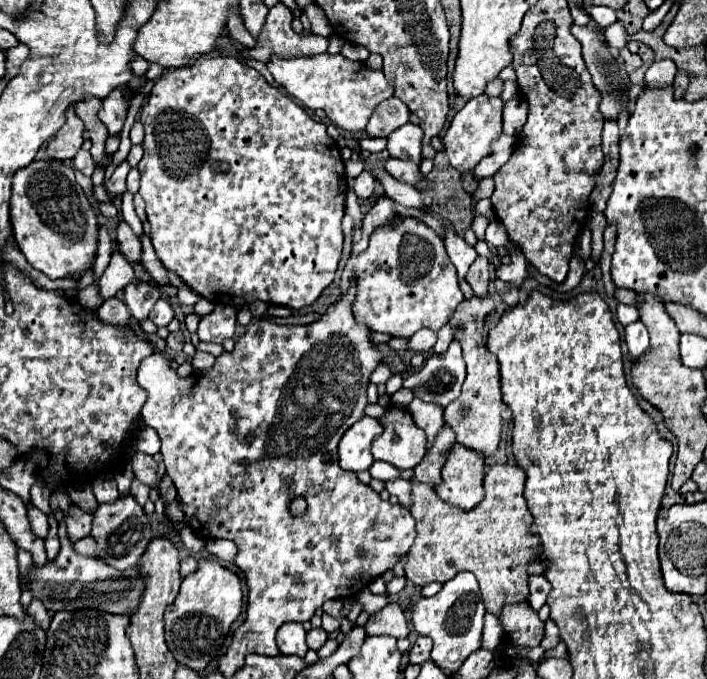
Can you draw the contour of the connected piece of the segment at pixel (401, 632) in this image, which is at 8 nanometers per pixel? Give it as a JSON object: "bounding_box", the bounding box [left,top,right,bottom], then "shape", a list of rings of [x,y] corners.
{"bounding_box":[365,603,409,639],"shape":[[[397,603],[385,605],[381,611],[373,613],[369,621],[365,623],[365,633],[371,635],[391,635],[395,639],[403,639],[409,635],[407,619],[403,615],[403,609]]]}

